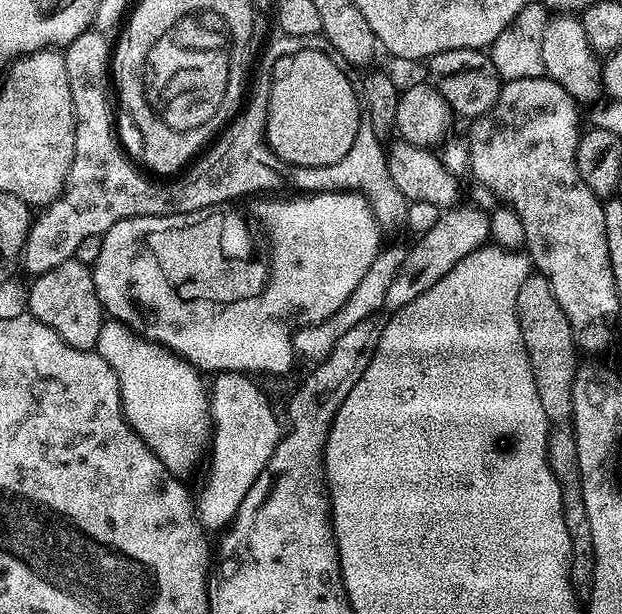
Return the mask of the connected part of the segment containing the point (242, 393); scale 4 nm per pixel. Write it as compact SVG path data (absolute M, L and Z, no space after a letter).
M221 372L212 384L212 420L216 423L216 437L212 440L212 473L195 501L196 515L205 530L224 530L236 518L236 511L246 498L250 486L262 474L266 462L274 454L282 435L282 427L272 413L272 406L264 397L251 375L243 372Z

